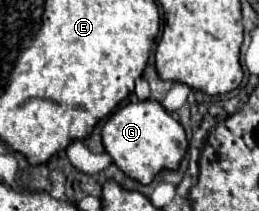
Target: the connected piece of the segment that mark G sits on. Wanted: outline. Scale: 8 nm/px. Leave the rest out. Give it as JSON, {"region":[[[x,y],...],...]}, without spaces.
{"region":[[[152,99],[128,103],[116,109],[102,129],[102,141],[112,161],[126,175],[138,179],[144,185],[152,183],[152,179],[162,169],[176,169],[188,149],[188,139],[180,121],[174,119],[172,113],[162,107],[162,103]]]}

